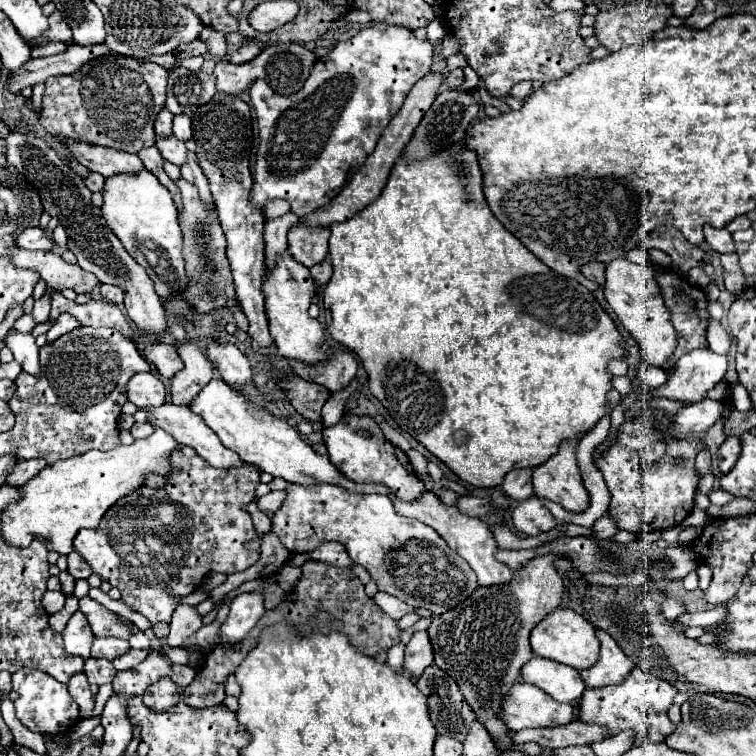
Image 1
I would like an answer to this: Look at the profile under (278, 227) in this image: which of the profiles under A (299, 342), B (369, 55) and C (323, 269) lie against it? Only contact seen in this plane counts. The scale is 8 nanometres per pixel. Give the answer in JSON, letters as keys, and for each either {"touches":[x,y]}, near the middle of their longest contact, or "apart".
{"A":{"touches":[276,258]},"B":{"touches":[296,214]},"C":"apart"}

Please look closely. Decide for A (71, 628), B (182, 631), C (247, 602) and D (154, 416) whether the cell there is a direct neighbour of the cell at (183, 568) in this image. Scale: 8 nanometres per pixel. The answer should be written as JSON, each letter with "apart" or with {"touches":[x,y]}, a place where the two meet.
{"A":"apart","B":{"touches":[173,612]},"C":"apart","D":{"touches":[205,459]}}

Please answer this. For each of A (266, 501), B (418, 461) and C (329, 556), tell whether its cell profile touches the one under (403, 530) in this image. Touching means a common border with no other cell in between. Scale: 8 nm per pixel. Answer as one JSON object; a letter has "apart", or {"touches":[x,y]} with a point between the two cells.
{"A":{"touches":[282,501]},"B":"apart","C":{"touches":[339,543]}}

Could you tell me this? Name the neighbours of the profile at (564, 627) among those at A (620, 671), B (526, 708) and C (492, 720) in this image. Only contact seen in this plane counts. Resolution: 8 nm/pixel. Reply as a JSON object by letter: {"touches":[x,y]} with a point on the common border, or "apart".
{"A":{"touches":[599,652]},"B":"apart","C":{"touches":[536,625]}}

